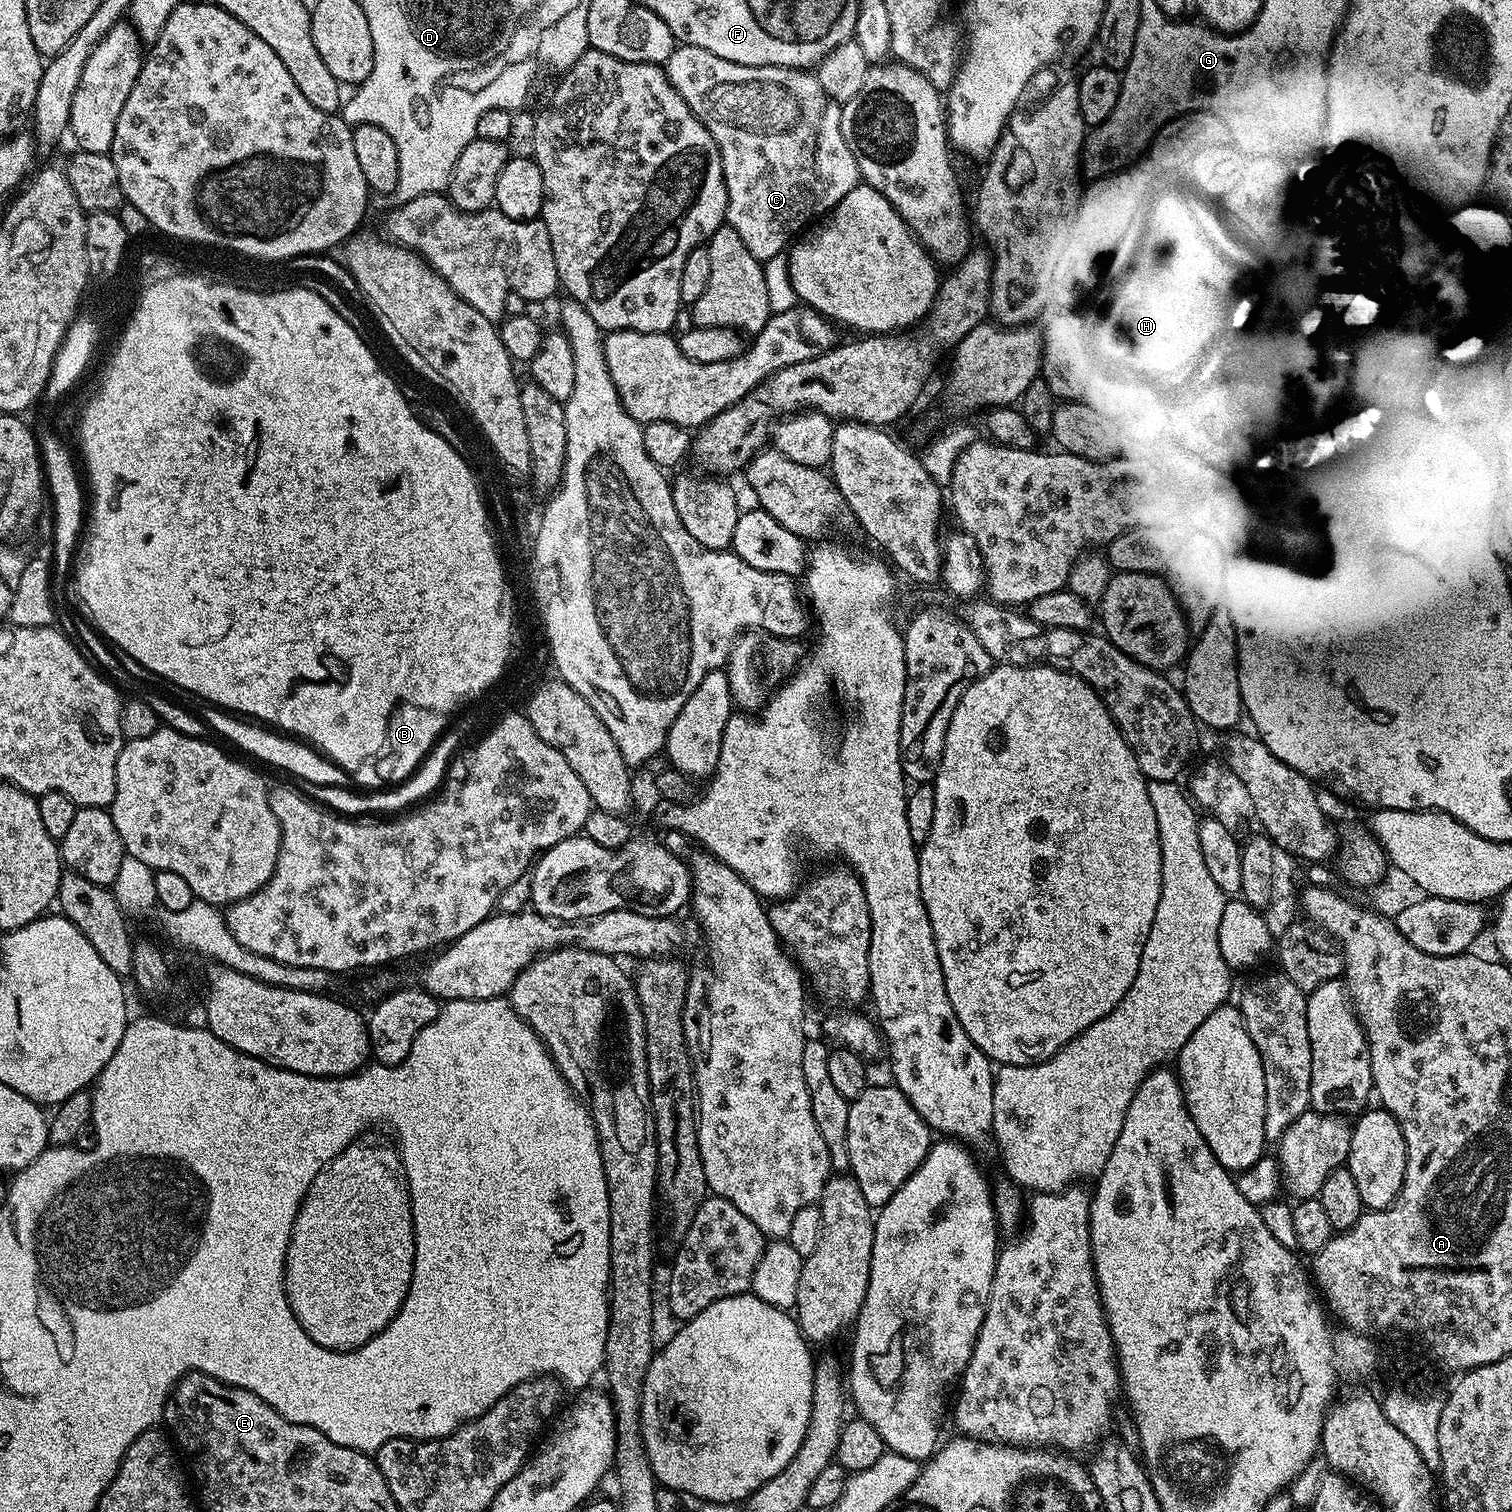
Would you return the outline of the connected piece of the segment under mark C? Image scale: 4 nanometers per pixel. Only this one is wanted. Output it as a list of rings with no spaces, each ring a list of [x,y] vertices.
[[[689,44],[677,45],[664,65],[664,69],[671,85],[678,90],[678,94],[682,95],[683,101],[690,106],[691,112],[700,119],[702,126],[706,126],[706,130],[710,132],[710,138],[714,140],[720,151],[722,174],[726,184],[726,198],[728,199],[726,224],[727,227],[738,230],[738,238],[742,238],[742,242],[746,244],[746,250],[750,250],[750,254],[754,254],[756,260],[763,262],[781,255],[793,239],[793,237],[791,238],[792,232],[798,231],[807,220],[813,219],[812,221],[815,221],[831,212],[838,202],[842,202],[842,198],[846,198],[846,194],[850,194],[850,190],[854,190],[856,184],[861,183],[858,164],[854,162],[854,156],[850,154],[850,150],[842,138],[841,105],[829,98],[826,90],[822,90],[821,84],[813,73],[805,69],[788,67],[742,66],[741,63],[729,62],[720,58],[711,53],[710,50]]]

